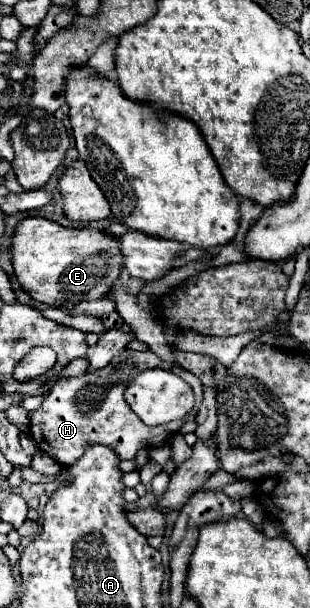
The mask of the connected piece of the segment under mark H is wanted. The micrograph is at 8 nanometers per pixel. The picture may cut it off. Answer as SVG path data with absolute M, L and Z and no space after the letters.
M125 350L111 362L111 366L105 366L103 370L97 370L89 376L61 378L51 388L51 396L45 396L39 412L29 414L29 430L33 440L37 442L37 448L47 456L55 458L61 466L71 466L83 456L85 448L91 444L103 444L113 448L119 460L133 460L137 450L141 450L143 446L153 448L161 442L171 440L187 418L163 426L145 426L123 400L123 392L119 392L127 388L127 382L131 382L133 376L149 368L161 368L161 360L155 358L151 350Z

